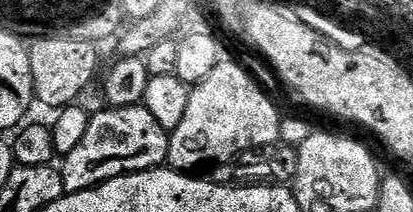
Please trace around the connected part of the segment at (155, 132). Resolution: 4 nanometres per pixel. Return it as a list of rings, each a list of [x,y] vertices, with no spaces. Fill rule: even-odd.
[[[142,103],[120,109],[103,107],[99,114],[96,112],[92,116],[81,143],[77,143],[77,147],[73,147],[73,151],[62,158],[64,194],[93,189],[127,173],[160,168],[167,159],[168,140],[168,130],[163,129],[153,115],[149,115]]]

